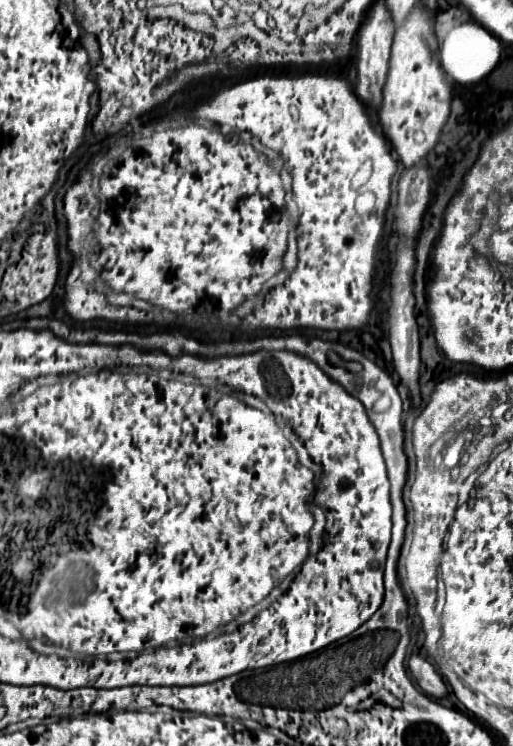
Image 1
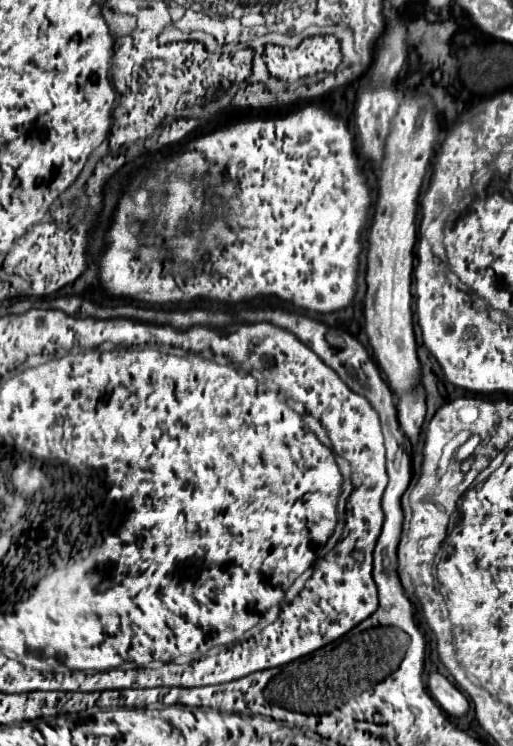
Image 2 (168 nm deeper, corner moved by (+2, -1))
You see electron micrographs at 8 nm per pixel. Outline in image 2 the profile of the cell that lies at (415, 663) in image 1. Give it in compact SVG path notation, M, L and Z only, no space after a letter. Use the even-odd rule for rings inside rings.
M431 672L429 674L429 690L433 694L433 698L437 700L437 704L449 714L449 716L455 716L455 718L461 718L467 714L469 710L469 700L467 696L455 688L443 674L439 672Z

